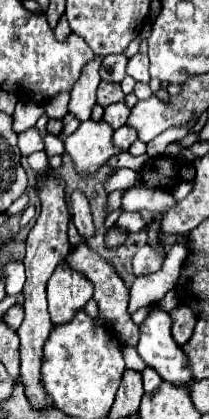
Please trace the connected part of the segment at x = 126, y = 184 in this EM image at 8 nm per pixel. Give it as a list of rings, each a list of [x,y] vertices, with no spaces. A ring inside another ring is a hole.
[[[119,169],[113,173],[113,177],[107,181],[107,191],[115,191],[115,189],[129,189],[133,187],[137,181],[137,173],[131,169]]]

